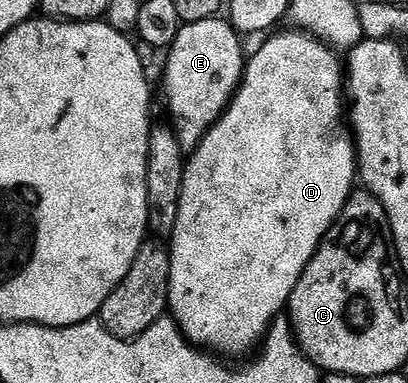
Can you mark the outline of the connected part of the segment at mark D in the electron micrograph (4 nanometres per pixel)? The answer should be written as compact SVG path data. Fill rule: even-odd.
M293 31L294 33L278 33L275 32L275 37L267 36L262 46L254 53L254 58L251 56L246 63L246 72L242 75L242 84L238 86L238 91L234 98L230 100L230 105L222 113L221 119L212 126L208 131L208 135L204 135L204 139L196 146L189 154L186 170L184 171L184 187L180 191L180 216L176 218L176 227L174 234L168 239L168 248L170 250L170 303L168 306L169 316L174 318L174 322L181 329L183 335L193 344L197 345L203 351L209 351L215 355L221 355L223 358L231 359L230 357L238 357L234 359L242 359L247 356L249 349L257 350L260 342L265 338L266 332L270 330L270 324L279 320L278 313L287 308L290 303L292 291L296 291L296 283L300 283L300 275L304 275L304 271L308 267L308 263L316 255L316 251L322 245L322 240L330 234L330 230L335 228L338 216L342 214L342 209L346 205L346 201L350 198L350 194L356 189L356 174L358 171L358 154L352 136L352 130L348 124L347 118L344 116L344 65L340 60L339 54L324 42L318 41L311 37L308 33L301 31Z

